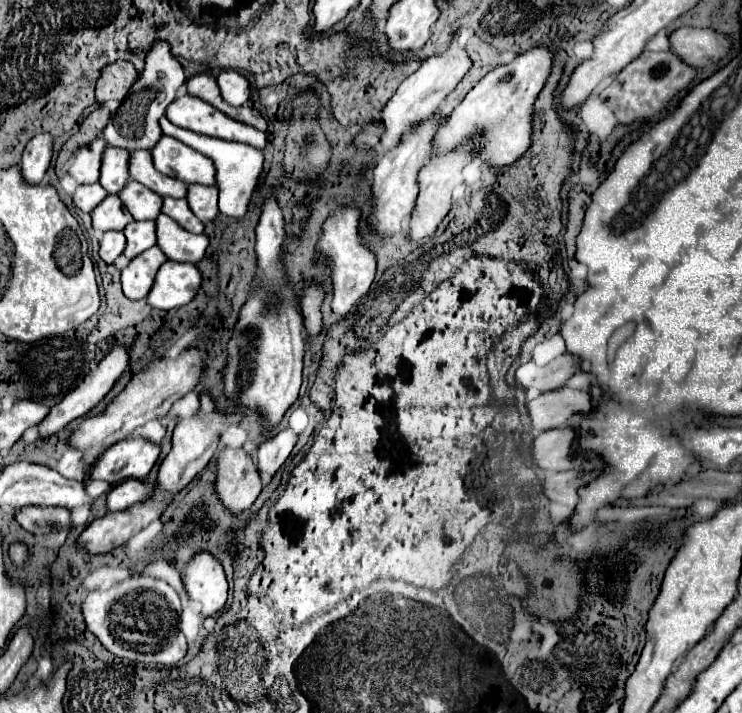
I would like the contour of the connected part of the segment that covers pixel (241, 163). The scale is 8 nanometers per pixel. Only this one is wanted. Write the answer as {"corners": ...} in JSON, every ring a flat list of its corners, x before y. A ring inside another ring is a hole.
{"corners":[[166,117,160,119,160,127,162,127,164,135,182,141,184,145,192,147,194,151,200,151,202,155,206,155,214,161,216,181,218,181,218,189,220,189,220,201,218,201,220,213,228,215,228,217,236,217,236,219,244,217,248,213,250,199,252,199,256,187,260,185,260,175,262,175,262,167,264,167,264,153,252,145,246,145,246,143,234,143,234,141,226,141,226,139,214,139,208,135,192,133,188,129,176,127]]}

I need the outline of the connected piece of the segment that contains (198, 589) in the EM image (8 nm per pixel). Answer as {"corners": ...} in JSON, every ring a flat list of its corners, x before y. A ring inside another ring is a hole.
{"corners":[[198,553,184,569,184,583,190,597,202,603,202,617,214,615,226,603,228,581,220,561,210,553]]}

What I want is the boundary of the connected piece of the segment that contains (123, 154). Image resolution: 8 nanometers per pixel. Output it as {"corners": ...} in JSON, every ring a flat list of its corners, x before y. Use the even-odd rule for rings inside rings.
{"corners":[[106,147,104,163,102,163,102,175,100,175,100,185,108,193,118,193,128,183,128,179,130,179,128,159,130,159,128,151,118,149,118,147,116,149,114,147]]}

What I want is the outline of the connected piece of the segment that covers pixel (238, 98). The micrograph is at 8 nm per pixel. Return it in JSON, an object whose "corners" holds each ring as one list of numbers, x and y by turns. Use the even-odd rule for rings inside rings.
{"corners":[[222,71,216,79,218,79,218,87,220,87,220,93,226,103,240,107,250,99,250,93,252,93,250,81,242,73]]}

